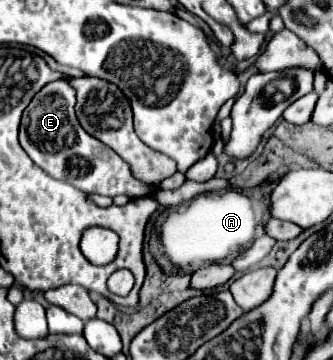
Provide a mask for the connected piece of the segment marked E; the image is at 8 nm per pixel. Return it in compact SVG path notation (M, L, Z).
M67 79L47 83L27 105L21 117L19 141L25 153L33 159L53 179L67 181L69 185L99 195L127 195L127 197L145 197L153 195L157 189L177 189L185 183L183 173L175 173L163 179L159 185L147 185L133 177L129 165L105 143L91 137L75 117L75 89Z

